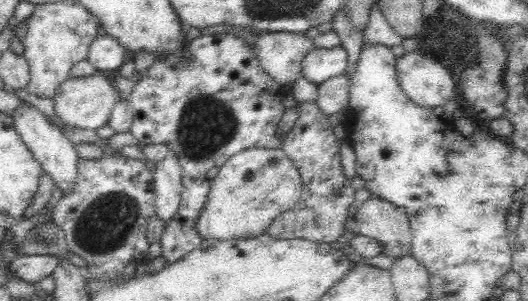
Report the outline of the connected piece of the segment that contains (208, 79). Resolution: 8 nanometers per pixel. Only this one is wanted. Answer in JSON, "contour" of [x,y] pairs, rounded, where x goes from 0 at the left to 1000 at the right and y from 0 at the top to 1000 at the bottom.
{"contour":[[[405,110],[364,130],[347,179],[303,183],[278,229],[265,243],[265,266],[252,282],[244,339],[254,372],[248,442],[265,482],[316,482],[337,525],[345,568],[343,671],[333,714],[309,754],[305,787],[305,850],[316,877],[330,874],[371,827],[381,794],[367,741],[390,681],[402,601],[424,538],[445,508],[477,492],[534,492],[542,442],[525,445],[532,389],[542,375],[534,326],[542,289],[523,276],[500,236],[479,163],[458,123],[439,110]]]}

